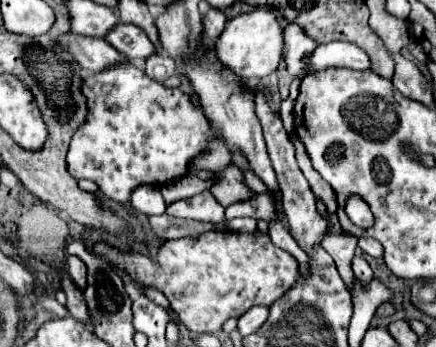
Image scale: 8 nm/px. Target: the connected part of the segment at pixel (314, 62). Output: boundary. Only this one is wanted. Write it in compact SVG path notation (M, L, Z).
M329 42L321 44L311 56L311 66L307 72L317 72L321 68L353 68L353 70L371 70L369 56L351 42Z

